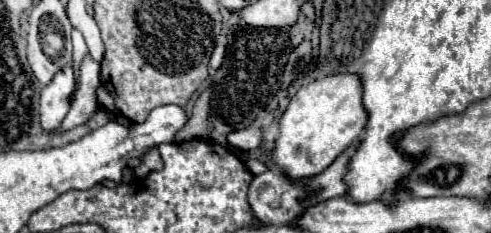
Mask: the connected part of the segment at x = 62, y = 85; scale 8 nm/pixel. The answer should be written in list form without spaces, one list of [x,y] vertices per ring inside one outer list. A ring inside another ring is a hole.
[[[73,60],[67,62],[41,92],[41,122],[45,130],[57,130],[71,108],[71,96],[75,92]]]

